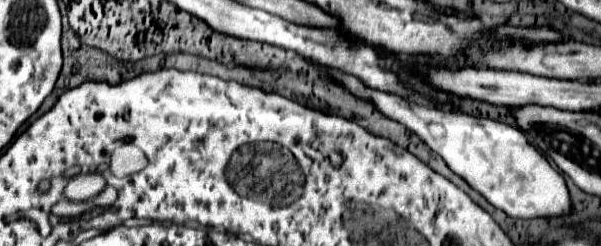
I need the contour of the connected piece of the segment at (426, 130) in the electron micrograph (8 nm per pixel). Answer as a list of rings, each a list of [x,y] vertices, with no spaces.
[[[317,66],[323,74],[333,74],[337,82],[345,82],[357,98],[369,98],[381,114],[401,122],[407,130],[415,132],[435,154],[439,154],[445,164],[459,174],[473,190],[477,190],[489,204],[507,212],[513,218],[537,218],[537,216],[561,216],[569,212],[569,192],[563,176],[547,162],[547,158],[527,142],[517,126],[503,122],[469,116],[463,112],[439,110],[419,106],[403,96],[373,90],[365,86],[359,78],[351,74],[341,74],[341,70],[329,70],[329,66]]]

